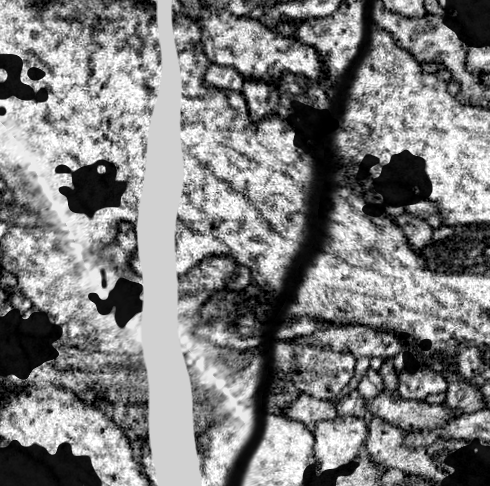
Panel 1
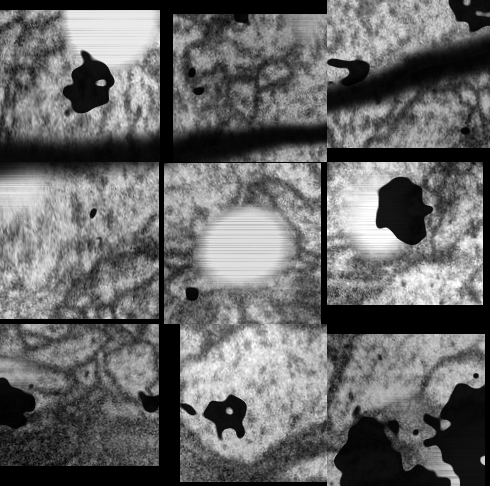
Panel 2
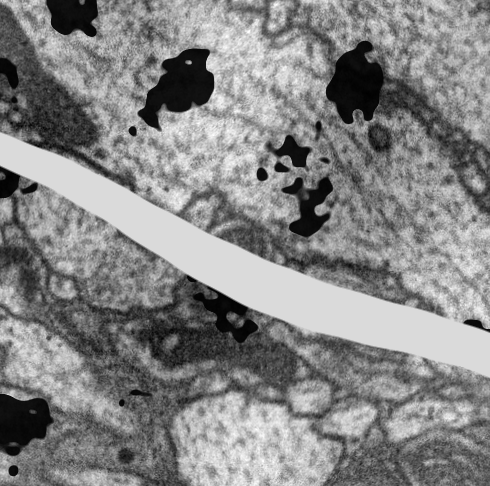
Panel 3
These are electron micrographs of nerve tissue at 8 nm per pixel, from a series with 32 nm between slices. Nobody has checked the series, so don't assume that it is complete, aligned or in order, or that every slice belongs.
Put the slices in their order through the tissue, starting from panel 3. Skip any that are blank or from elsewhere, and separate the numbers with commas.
3, 2, 1

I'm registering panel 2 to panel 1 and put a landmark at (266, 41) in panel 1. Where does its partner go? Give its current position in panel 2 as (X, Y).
(228, 38)

